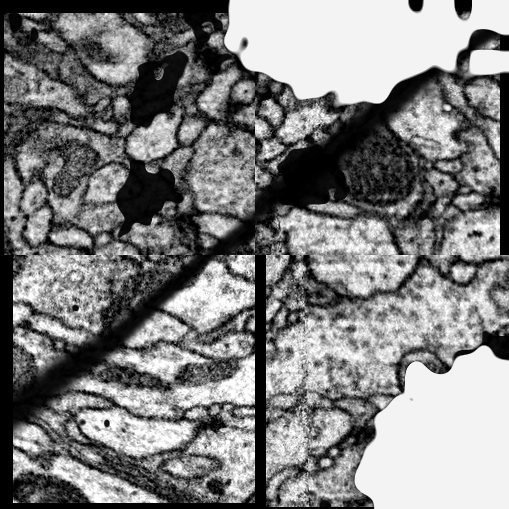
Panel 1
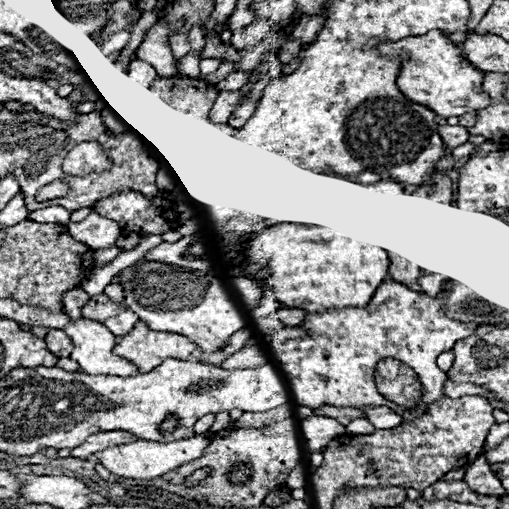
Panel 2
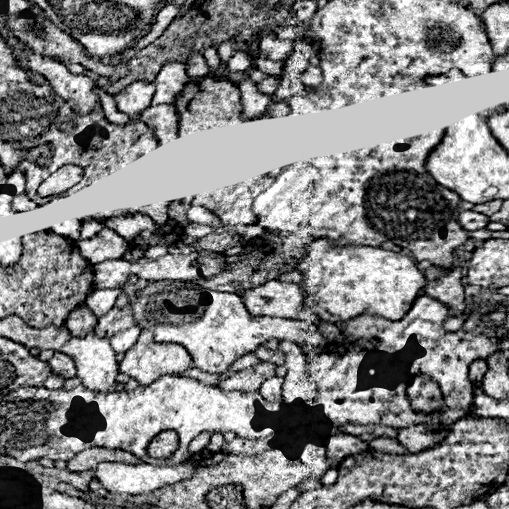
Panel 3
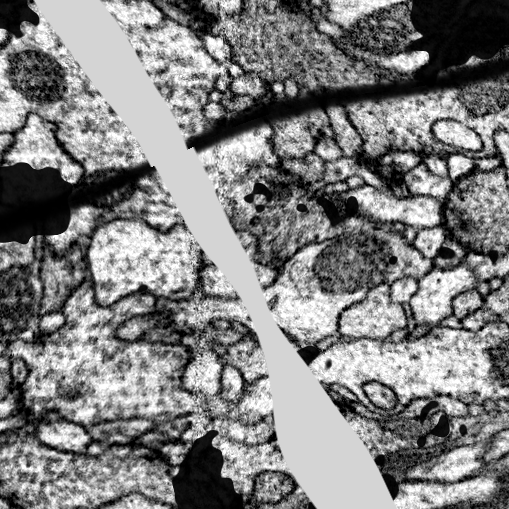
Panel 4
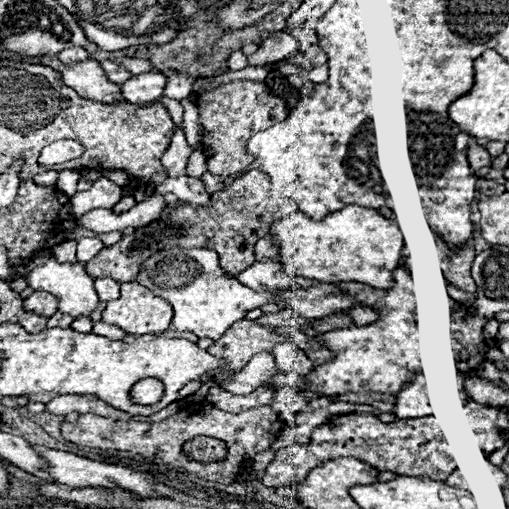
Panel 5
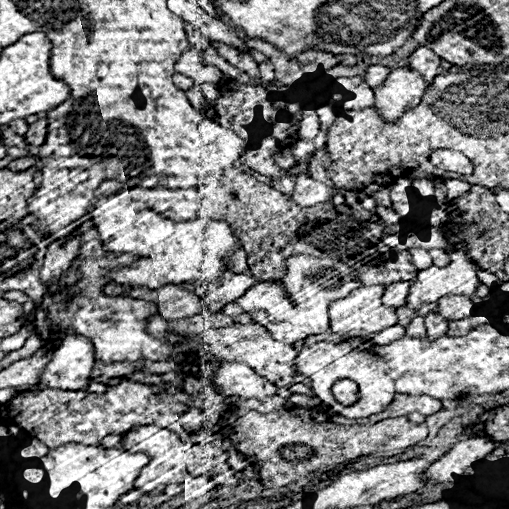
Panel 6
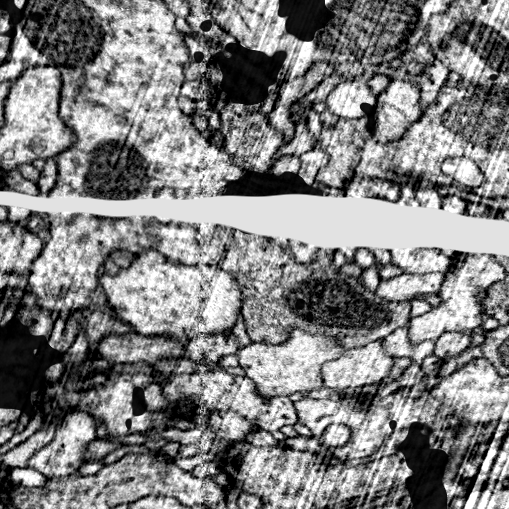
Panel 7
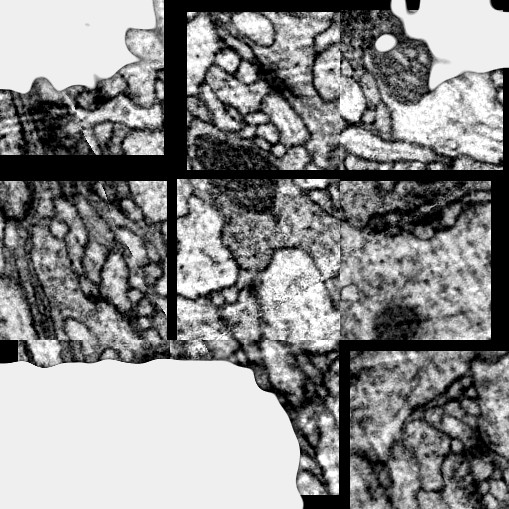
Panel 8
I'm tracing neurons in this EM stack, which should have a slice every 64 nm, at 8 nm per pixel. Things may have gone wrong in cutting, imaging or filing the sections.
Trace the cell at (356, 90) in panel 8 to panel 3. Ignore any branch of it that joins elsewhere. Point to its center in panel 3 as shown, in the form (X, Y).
(138, 96)

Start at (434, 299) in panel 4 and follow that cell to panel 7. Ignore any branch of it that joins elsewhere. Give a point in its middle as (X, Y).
(472, 273)

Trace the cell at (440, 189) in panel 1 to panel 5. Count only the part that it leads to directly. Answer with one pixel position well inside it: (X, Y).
(479, 158)

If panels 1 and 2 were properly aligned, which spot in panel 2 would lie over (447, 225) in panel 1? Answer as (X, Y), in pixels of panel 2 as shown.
(463, 172)

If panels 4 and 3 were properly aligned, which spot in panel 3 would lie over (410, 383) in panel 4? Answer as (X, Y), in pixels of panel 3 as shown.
(126, 432)

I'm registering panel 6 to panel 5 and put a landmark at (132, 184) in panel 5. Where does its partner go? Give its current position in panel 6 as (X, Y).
(374, 190)

